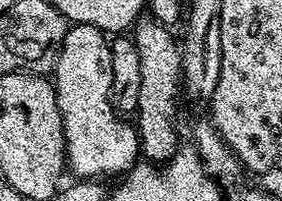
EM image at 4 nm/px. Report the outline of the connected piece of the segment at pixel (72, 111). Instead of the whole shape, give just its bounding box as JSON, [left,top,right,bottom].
[54,24,141,179]

